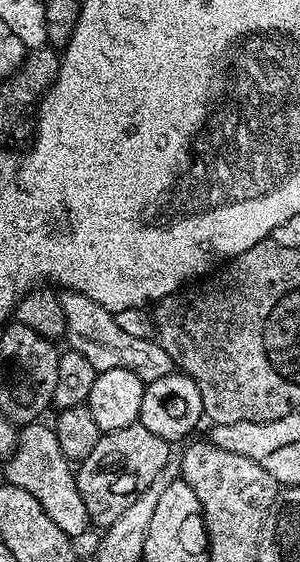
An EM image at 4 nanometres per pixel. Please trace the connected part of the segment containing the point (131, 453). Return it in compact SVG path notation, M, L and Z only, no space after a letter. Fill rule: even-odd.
M140 424L119 428L110 434L102 433L99 444L76 467L79 496L87 504L87 516L97 528L108 528L135 504L135 500L163 472L171 460L170 443L164 442L155 432L147 432Z

